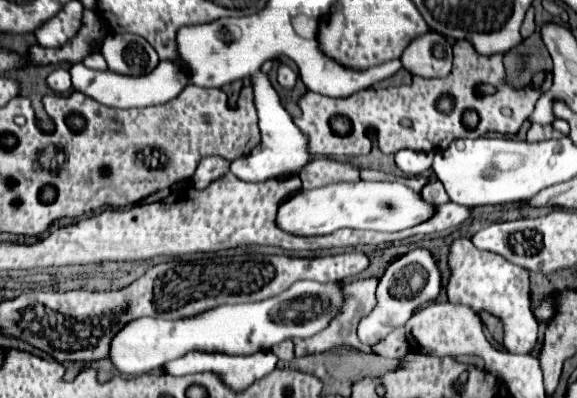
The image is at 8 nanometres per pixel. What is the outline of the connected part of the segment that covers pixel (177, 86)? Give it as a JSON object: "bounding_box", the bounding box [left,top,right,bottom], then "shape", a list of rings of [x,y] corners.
{"bounding_box":[70,61,186,109],"shape":[[[160,61],[160,65],[156,67],[156,71],[152,71],[152,75],[138,75],[138,77],[127,75],[116,77],[114,71],[92,71],[92,69],[84,67],[82,63],[78,63],[78,65],[70,67],[70,77],[72,77],[74,91],[80,91],[82,95],[86,95],[106,107],[118,107],[118,109],[141,108],[168,103],[186,87],[186,83],[182,83],[180,77],[176,75],[176,67],[168,61]]]}

